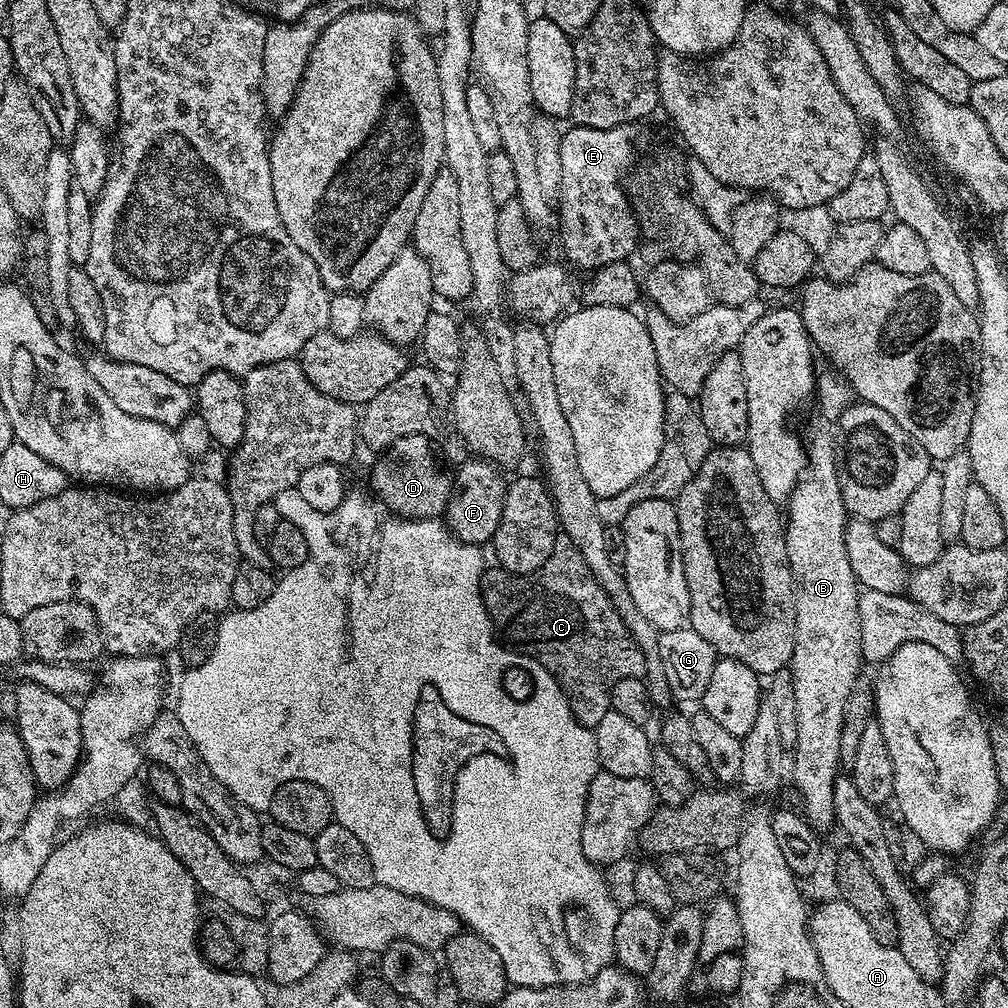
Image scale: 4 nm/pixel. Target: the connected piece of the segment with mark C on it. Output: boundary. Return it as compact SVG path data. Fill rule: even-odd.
M557 531L555 552L546 558L535 574L518 576L499 566L485 567L484 576L480 579L480 593L493 629L517 653L539 660L540 665L560 681L560 689L567 696L572 713L590 729L594 730L611 709L610 694L614 690L614 682L622 682L622 678L627 676L643 677L648 671L644 651L636 645L628 631L628 623L620 617L607 590L598 582L590 566L586 566L586 558L582 558L570 534Z

